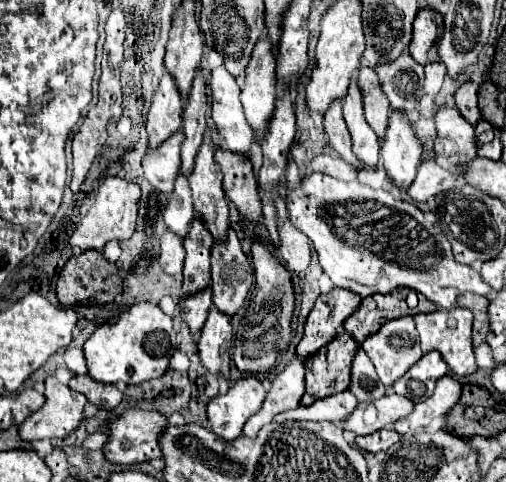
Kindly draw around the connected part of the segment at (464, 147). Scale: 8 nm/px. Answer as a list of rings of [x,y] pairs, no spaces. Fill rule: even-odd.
[[[439,108],[435,114],[437,138],[435,154],[453,158],[455,162],[471,162],[477,156],[475,128],[459,114],[457,108]]]

